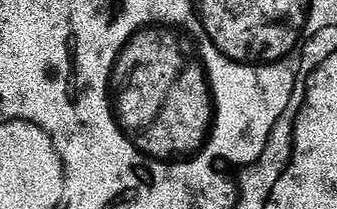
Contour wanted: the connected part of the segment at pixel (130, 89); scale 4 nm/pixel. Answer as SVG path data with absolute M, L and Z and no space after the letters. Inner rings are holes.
M145 22L117 46L109 78L105 78L105 106L109 106L109 118L113 118L117 134L133 146L141 166L193 166L201 154L207 153L207 144L217 138L215 127L223 124L223 100L211 89L204 54L201 38L181 22Z

